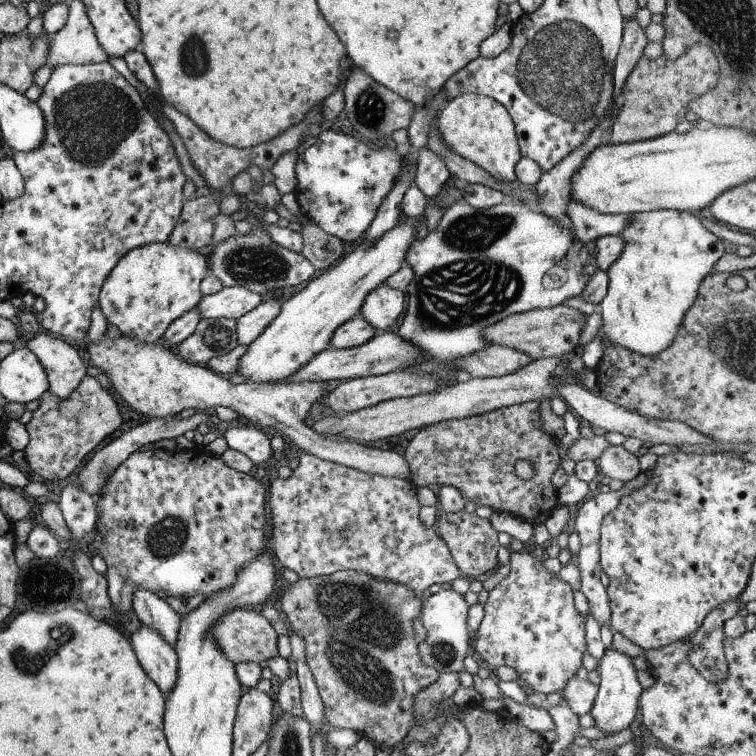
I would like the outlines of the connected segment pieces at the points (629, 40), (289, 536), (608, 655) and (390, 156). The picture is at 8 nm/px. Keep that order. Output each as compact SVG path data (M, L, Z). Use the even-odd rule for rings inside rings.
M635 17L624 20L622 31L623 34L612 70L614 84L612 97L616 104L620 103L617 96L621 94L624 78L627 78L628 72L634 67L637 59L642 54L643 48L645 48L645 44L648 42L643 29L635 21Z
M303 451L297 456L297 460L299 460L298 466L292 470L291 476L285 479L277 477L270 483L266 483L266 496L268 498L266 503L269 504L269 518L271 519L272 526L270 544L272 545L272 552L281 563L280 566L282 568L293 570L299 579L330 575L337 571L357 571L372 576L374 579L379 579L380 581L391 581L402 584L417 594L425 590L425 588L429 588L431 584L441 584L444 587L449 586L454 578L460 577L445 541L438 535L434 527L423 525L417 517L420 504L416 497L416 487L410 479L384 477L376 474L371 475L366 472L361 472L359 469L321 460Z
M611 648L605 649L596 668L599 684L594 704L590 710L593 728L601 731L603 735L621 732L623 728L630 726L634 721L633 718L635 718L635 712L638 708L637 701L642 691L641 685L637 682L635 671L628 656Z
M320 131L314 144L296 158L294 195L303 216L323 232L336 236L342 243L355 242L364 234L376 215L382 198L394 186L402 170L402 150L376 146L355 139L354 134Z

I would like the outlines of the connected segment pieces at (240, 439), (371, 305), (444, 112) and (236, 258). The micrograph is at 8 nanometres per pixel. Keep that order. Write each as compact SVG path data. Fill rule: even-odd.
M255 425L229 427L222 437L229 448L242 452L254 465L265 462L272 455L265 431Z
M383 282L364 298L358 314L373 327L375 334L387 331L403 312L403 295Z
M463 93L448 100L438 111L435 127L444 143L465 160L482 168L485 173L501 183L516 180L514 166L521 158L514 126L502 104L485 95Z
M261 225L251 227L245 235L235 233L211 246L206 251L206 264L208 274L219 280L222 287L243 287L265 297L277 288L293 288L307 283L314 271L313 265L303 255L280 247Z

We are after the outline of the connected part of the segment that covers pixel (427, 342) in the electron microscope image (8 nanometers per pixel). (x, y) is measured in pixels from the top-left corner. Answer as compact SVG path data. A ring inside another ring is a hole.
M509 198L486 209L471 208L459 199L445 209L435 228L427 231L424 238L415 237L408 244L404 264L411 268L412 279L406 288L407 306L398 335L418 346L422 352L424 360L418 361L412 371L437 373L445 382L464 379L462 372L454 368L454 360L489 345L482 337L482 328L510 314L561 305L569 296L580 295L587 279L597 270L594 242L582 245L568 229L553 224L553 219ZM447 292L459 298L439 298Z

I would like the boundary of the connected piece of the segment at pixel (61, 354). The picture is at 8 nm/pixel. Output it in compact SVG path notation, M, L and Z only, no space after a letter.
M41 330L27 340L25 346L41 363L48 380L48 391L64 399L85 375L79 354L65 341Z

